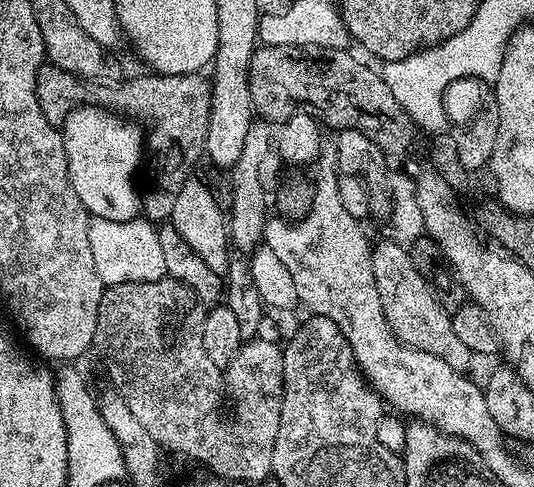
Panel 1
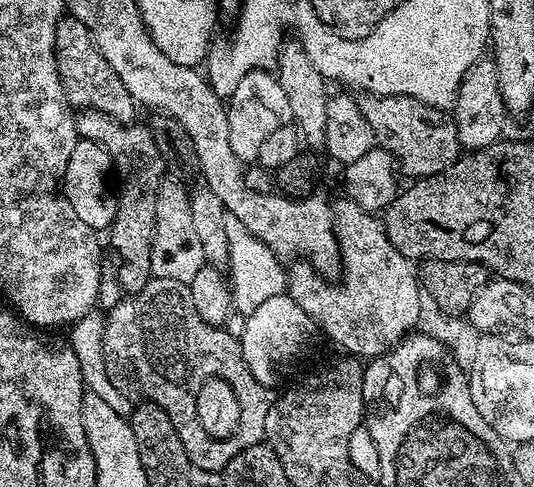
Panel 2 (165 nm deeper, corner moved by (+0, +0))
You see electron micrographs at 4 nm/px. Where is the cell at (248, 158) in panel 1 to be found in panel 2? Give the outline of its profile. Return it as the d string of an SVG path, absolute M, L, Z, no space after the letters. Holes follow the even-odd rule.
M252 71L246 74L234 88L234 94L226 100L226 107L230 146L241 162L256 162L262 142L265 142L274 130L293 123L289 99L271 71Z

